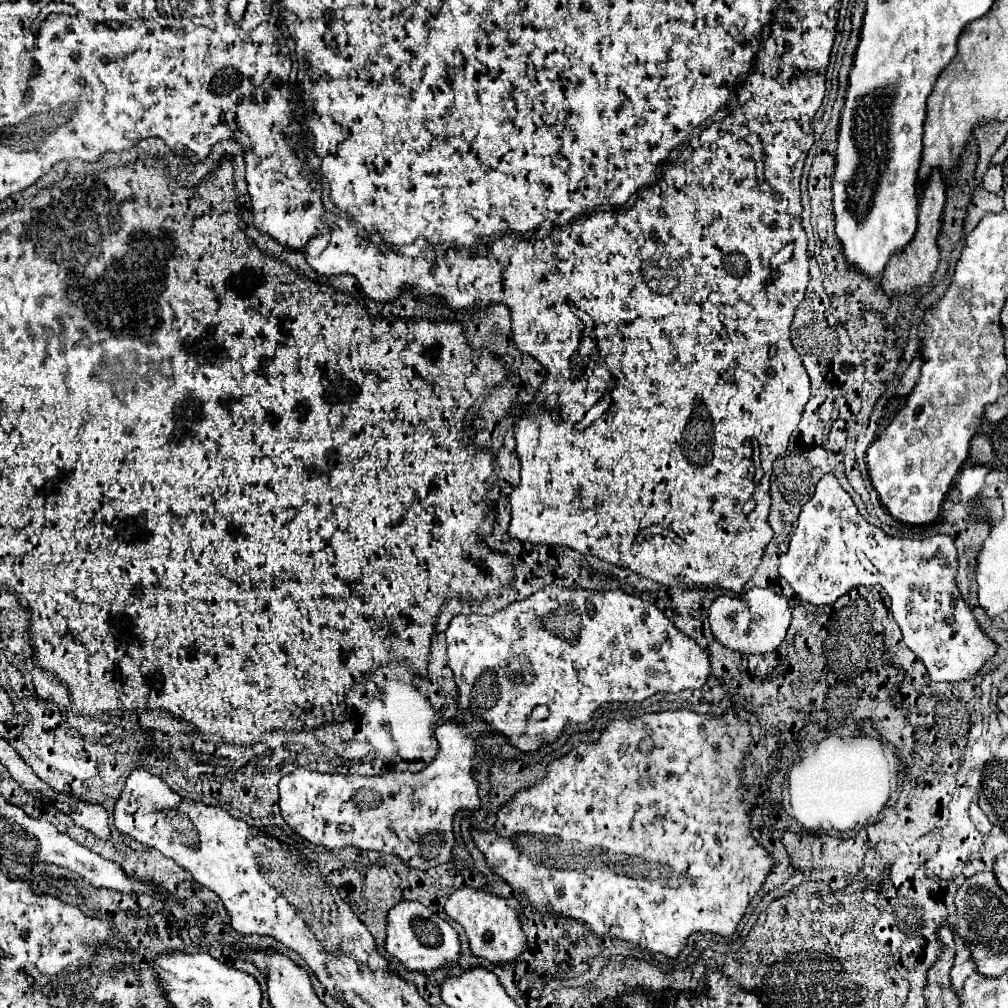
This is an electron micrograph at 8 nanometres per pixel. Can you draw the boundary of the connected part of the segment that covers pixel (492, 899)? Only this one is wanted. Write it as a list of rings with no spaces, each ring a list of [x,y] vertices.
[[[460,888],[446,900],[444,912],[454,922],[462,924],[462,928],[466,930],[466,934],[470,938],[470,948],[472,948],[474,956],[482,956],[482,958],[498,964],[498,962],[518,958],[518,954],[528,948],[526,936],[520,926],[522,906],[516,898],[500,898],[486,890]]]

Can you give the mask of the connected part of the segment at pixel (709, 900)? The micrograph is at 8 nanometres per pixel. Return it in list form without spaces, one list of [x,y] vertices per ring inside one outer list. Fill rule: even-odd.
[[[666,710],[656,714],[644,714],[634,720],[612,720],[608,728],[602,732],[600,740],[594,744],[580,744],[570,754],[566,754],[560,760],[554,760],[548,766],[546,778],[528,790],[522,790],[516,794],[516,798],[506,804],[498,812],[496,820],[496,832],[472,832],[474,844],[484,852],[488,866],[494,874],[502,876],[514,890],[522,890],[528,894],[532,906],[536,912],[544,914],[548,908],[562,912],[574,920],[584,920],[586,926],[596,934],[610,934],[614,938],[622,938],[626,942],[634,942],[648,952],[662,952],[666,956],[678,956],[678,952],[686,946],[686,940],[692,932],[714,932],[724,938],[730,938],[742,920],[746,906],[756,896],[756,892],[762,888],[762,882],[770,874],[772,858],[766,854],[766,850],[750,836],[750,800],[746,790],[740,786],[740,766],[742,758],[748,754],[750,744],[750,724],[740,722],[732,710],[728,710],[720,718],[702,716],[690,710]],[[650,738],[652,748],[640,750],[640,742]]]

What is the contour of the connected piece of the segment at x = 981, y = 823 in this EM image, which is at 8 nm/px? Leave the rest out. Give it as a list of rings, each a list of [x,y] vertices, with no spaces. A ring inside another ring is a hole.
[[[970,804],[970,820],[974,822],[974,826],[982,832],[982,834],[990,834],[990,830],[992,830],[992,824],[990,824],[990,820],[986,818],[986,814],[980,810],[980,806],[978,804]]]

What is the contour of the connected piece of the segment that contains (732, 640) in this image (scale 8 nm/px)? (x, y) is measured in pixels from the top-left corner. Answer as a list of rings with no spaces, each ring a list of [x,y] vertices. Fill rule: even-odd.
[[[752,588],[744,596],[718,596],[710,606],[710,628],[720,644],[740,654],[768,654],[776,650],[790,626],[790,606],[770,588]]]

